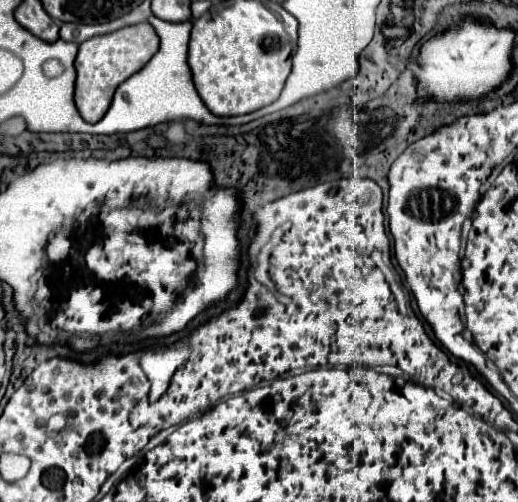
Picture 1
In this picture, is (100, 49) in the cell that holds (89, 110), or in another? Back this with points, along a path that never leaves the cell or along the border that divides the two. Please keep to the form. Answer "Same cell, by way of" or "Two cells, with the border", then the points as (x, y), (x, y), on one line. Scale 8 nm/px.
Same cell, by way of (88, 98), (93, 62)

